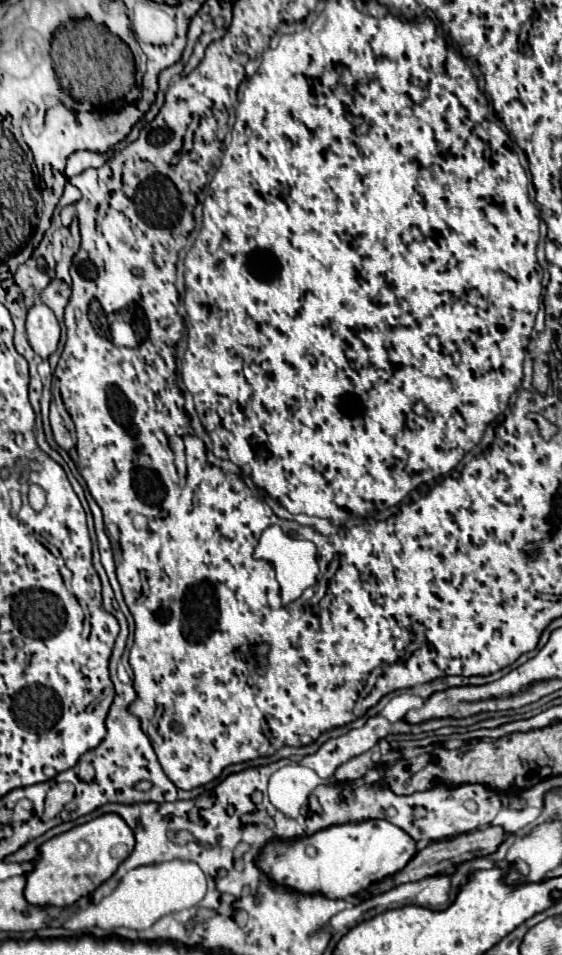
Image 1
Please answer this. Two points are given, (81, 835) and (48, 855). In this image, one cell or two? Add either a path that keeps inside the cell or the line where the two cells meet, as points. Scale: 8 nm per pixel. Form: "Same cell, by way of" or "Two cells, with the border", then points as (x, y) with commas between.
Same cell, by way of (57, 846)

